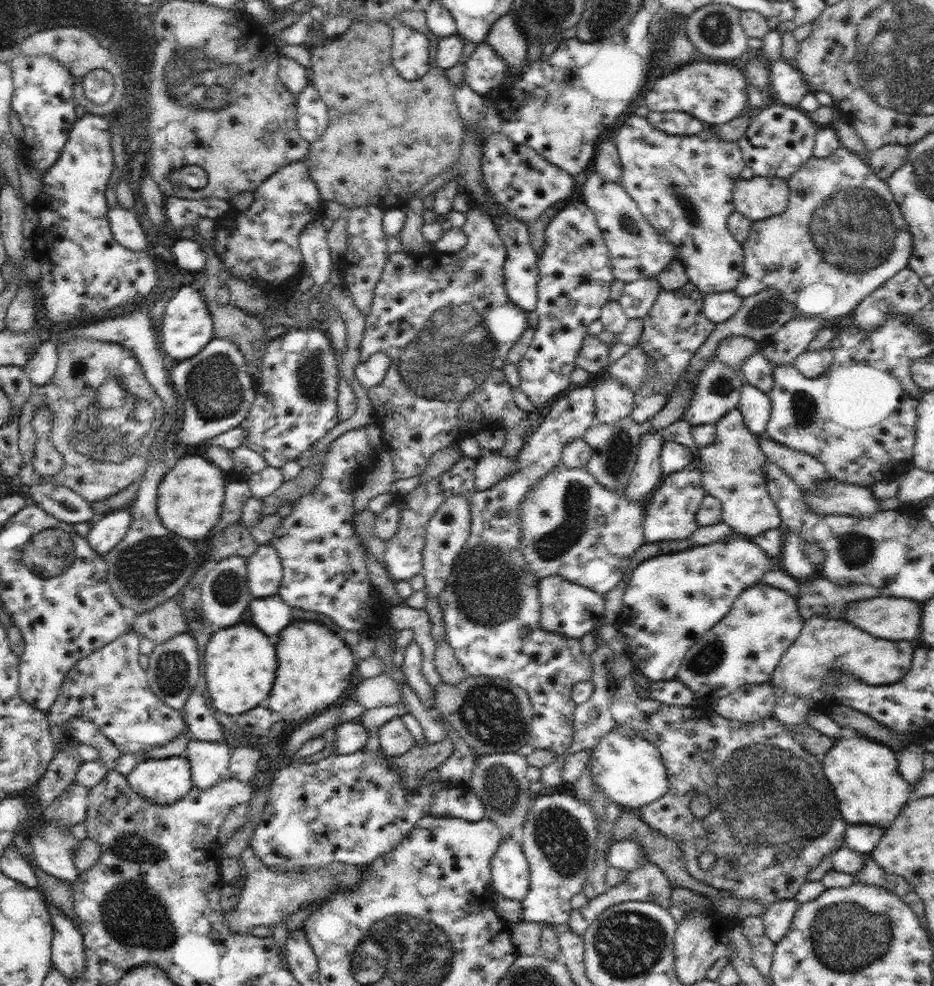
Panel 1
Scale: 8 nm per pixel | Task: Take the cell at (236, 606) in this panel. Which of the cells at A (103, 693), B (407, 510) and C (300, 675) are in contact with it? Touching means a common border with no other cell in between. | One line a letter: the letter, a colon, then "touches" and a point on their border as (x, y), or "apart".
A: apart
B: apart
C: apart

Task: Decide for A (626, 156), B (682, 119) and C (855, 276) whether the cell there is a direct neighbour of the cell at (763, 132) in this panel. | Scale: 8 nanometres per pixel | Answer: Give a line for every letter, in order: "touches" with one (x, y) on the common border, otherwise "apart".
A: touches (741, 152)
B: apart
C: touches (799, 167)

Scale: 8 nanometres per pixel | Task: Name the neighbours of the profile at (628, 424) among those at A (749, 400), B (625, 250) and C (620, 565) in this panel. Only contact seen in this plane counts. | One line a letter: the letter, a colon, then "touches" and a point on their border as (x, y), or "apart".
A: apart
B: apart
C: touches (599, 483)

